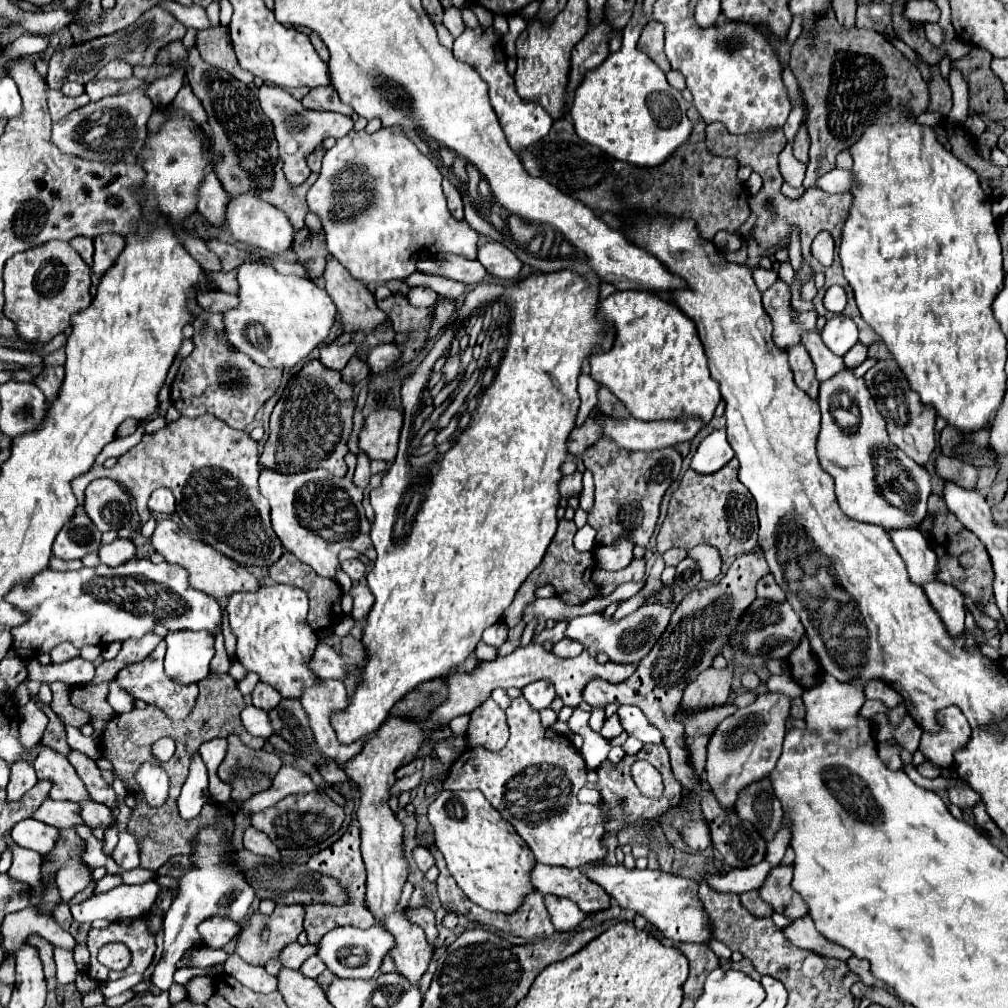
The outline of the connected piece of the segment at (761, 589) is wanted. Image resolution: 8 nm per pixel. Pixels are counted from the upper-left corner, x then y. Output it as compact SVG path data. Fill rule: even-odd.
M768 573L764 575L758 585L756 585L756 593L760 597L766 597L766 599L776 599L776 601L784 601L784 591L778 587L778 583L774 581L774 577Z

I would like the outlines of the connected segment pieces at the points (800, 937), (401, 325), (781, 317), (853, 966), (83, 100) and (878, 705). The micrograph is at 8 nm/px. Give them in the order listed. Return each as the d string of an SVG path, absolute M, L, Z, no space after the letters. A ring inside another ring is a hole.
M800 917L800 919L794 919L788 927L782 929L784 937L800 947L800 949L808 949L808 951L814 951L822 957L836 957L836 959L848 959L852 953L848 949L842 949L840 945L834 945L832 941L826 941L820 933L816 933L814 929L814 923L810 921L810 917Z
M396 293L386 297L384 301L380 301L380 309L388 315L396 333L402 333L414 327L422 327L422 329L430 327L430 309L412 307L404 295Z
M776 279L774 285L762 293L762 303L774 325L772 339L780 349L788 349L790 345L800 343L804 333L816 329L818 313L808 311L794 315L790 305L790 287L782 279Z
M850 957L848 959L848 967L852 973L856 973L860 977L862 983L866 985L882 985L880 981L876 981L872 975L870 975L870 963L864 961L864 959L858 959L858 957Z
M46 89L46 95L48 95L48 111L52 115L52 121L60 121L70 111L74 111L90 101L90 97L86 93L80 97L66 97L54 89Z
M866 701L864 707L862 707L862 717L872 719L874 715L878 715L878 713L886 713L886 711L888 711L888 709L886 709L886 705L884 705L882 701Z

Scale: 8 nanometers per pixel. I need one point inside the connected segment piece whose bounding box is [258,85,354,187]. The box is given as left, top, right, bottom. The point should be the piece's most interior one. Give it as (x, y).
(298, 131)

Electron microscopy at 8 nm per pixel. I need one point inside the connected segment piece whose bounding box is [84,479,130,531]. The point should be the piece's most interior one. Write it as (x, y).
(99, 493)

